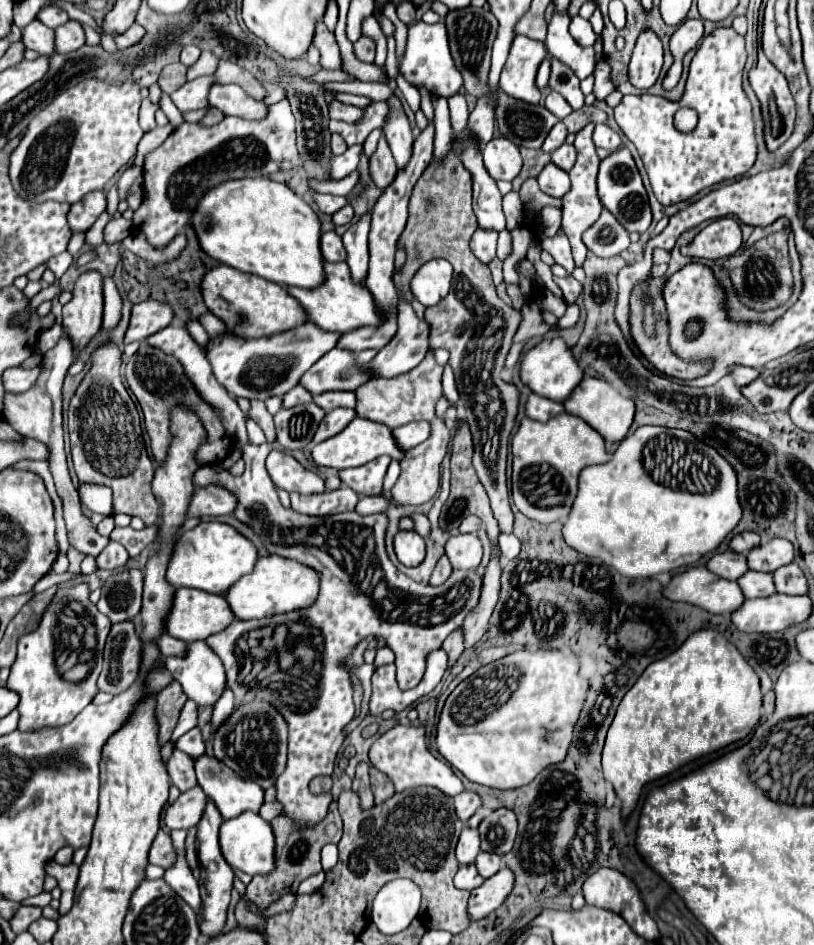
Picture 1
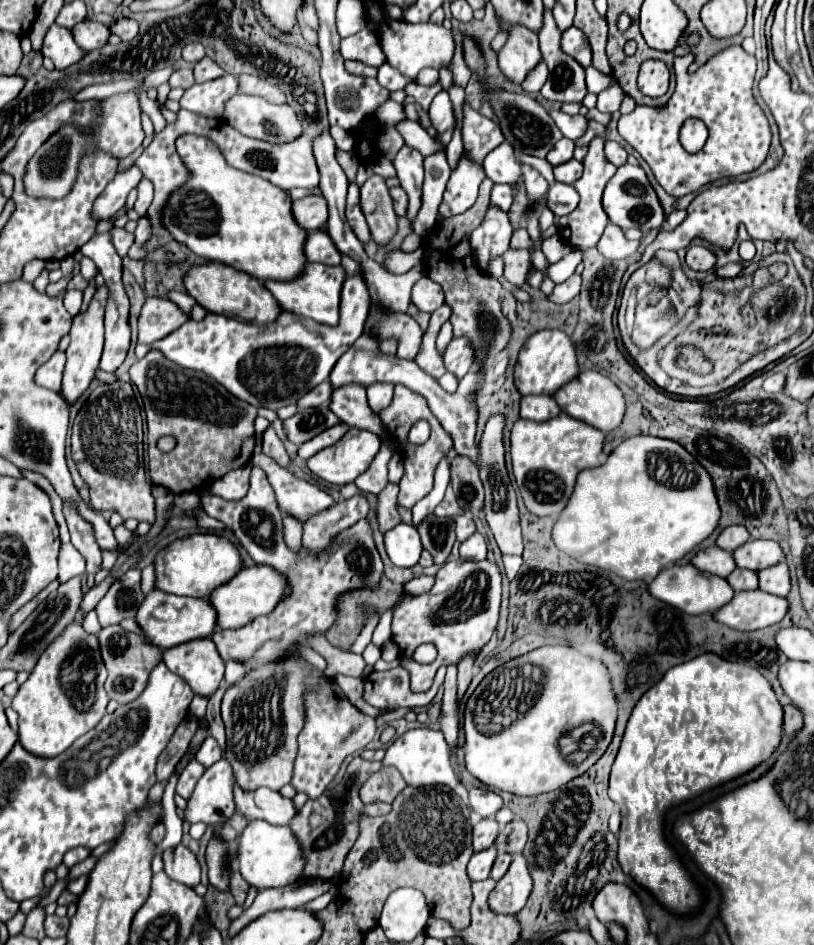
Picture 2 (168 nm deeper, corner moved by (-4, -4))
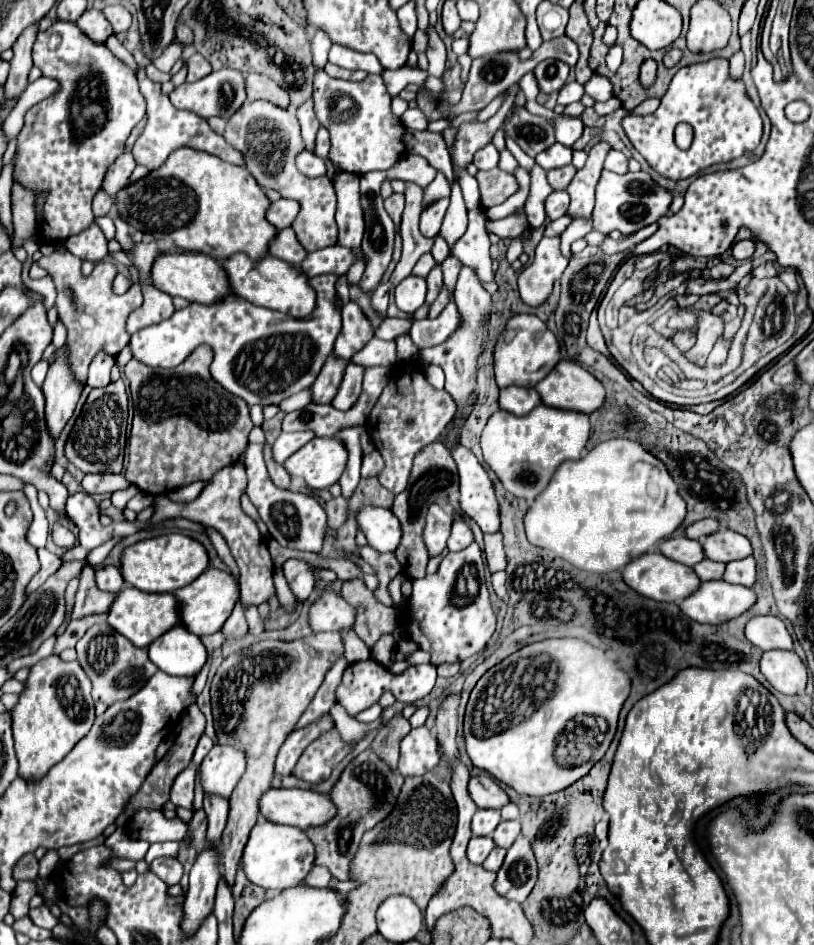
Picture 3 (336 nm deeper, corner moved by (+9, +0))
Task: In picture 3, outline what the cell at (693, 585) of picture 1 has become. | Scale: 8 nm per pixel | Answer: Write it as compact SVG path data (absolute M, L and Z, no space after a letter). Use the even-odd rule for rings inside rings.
M648 552L644 556L640 556L640 560L632 560L632 564L628 564L628 568L624 568L622 572L624 582L640 592L642 596L648 596L652 600L660 600L660 602L682 602L684 598L692 596L700 586L700 578L696 576L696 572L684 564L678 564L674 560L668 560L666 556L658 554L658 552Z

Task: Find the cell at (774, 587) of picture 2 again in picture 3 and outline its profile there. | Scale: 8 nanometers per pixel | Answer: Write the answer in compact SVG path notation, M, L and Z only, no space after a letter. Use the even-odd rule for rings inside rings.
M754 556L726 564L724 580L730 584L742 584L742 586L752 588L756 584L756 560L754 560Z

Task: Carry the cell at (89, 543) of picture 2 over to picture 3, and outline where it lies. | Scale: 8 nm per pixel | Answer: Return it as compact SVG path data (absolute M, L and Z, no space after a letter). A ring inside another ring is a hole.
M84 564L80 576L78 576L78 592L76 592L76 604L72 610L72 618L80 618L94 612L108 612L112 602L116 600L116 592L104 592L96 586L94 580L96 568L90 564Z

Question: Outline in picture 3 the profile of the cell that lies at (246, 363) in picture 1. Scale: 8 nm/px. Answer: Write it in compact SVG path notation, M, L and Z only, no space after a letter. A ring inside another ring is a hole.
M334 274L312 278L312 288L316 288L318 300L316 312L312 312L314 316L310 318L292 320L282 312L256 306L240 296L230 296L210 306L188 304L184 310L174 312L168 320L136 332L130 340L132 354L148 366L174 368L182 364L194 348L208 344L214 352L210 374L218 384L222 384L222 388L244 398L248 406L280 404L284 398L308 388L316 380L334 348L342 330L342 310L336 304L336 278L338 276Z

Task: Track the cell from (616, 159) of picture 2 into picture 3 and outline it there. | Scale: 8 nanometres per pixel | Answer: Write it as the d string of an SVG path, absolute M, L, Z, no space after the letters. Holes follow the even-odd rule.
M612 148L612 150L608 152L608 156L606 156L604 168L606 168L606 170L612 170L612 172L616 172L616 174L624 174L624 172L628 172L626 156L624 156L622 152L618 152L618 150Z

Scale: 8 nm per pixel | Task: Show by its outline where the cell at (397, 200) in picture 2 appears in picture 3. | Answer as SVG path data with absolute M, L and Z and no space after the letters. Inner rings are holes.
M392 194L390 198L384 200L384 208L388 212L388 216L392 218L392 222L396 224L396 228L400 226L400 216L402 216L402 210L404 210L404 194Z

